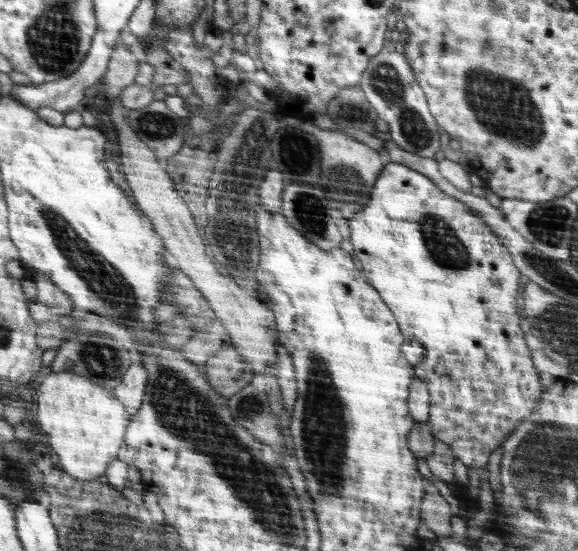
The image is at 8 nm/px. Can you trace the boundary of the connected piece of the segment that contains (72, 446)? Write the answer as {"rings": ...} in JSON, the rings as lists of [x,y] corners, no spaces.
{"rings":[[[46,371],[36,384],[38,394],[38,409],[35,411],[40,426],[46,432],[50,448],[58,454],[58,460],[63,471],[77,480],[98,479],[104,476],[108,465],[117,459],[121,452],[121,445],[125,442],[125,434],[128,432],[130,413],[125,403],[118,402],[112,392],[98,388],[92,384],[92,379],[80,378],[76,374],[68,372]]]}

